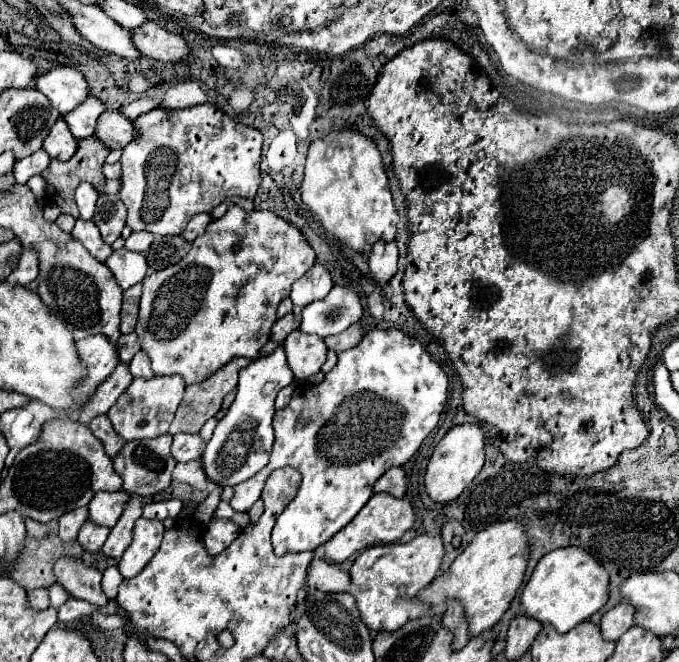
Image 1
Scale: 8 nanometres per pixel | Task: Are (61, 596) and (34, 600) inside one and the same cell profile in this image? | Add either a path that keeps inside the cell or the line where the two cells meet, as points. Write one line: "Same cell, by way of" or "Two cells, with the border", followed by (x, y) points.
Two cells, with the border (47, 589), (51, 605)

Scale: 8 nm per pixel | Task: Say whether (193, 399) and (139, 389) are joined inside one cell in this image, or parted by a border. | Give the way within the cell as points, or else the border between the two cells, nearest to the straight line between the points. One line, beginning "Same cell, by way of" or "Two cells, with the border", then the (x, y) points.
Two cells, with the border (169, 433), (170, 426), (174, 421), (176, 410), (178, 409), (180, 402), (182, 401), (186, 386)

